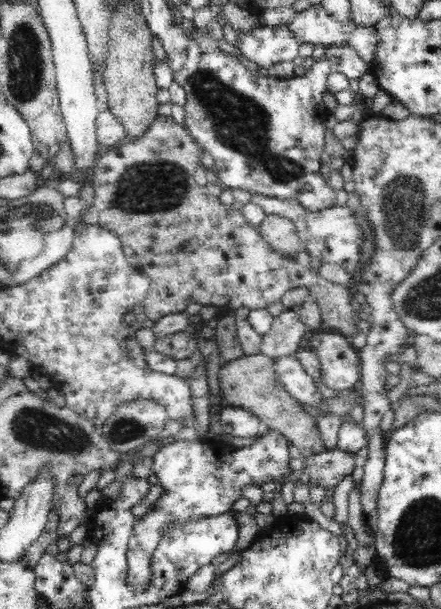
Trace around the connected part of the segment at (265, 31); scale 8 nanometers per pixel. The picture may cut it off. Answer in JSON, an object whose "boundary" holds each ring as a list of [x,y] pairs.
{"boundary":[[[269,25],[255,27],[250,31],[237,32],[238,45],[242,55],[259,65],[259,69],[268,70],[277,63],[292,61],[299,56],[301,43],[289,34],[287,26]]]}

